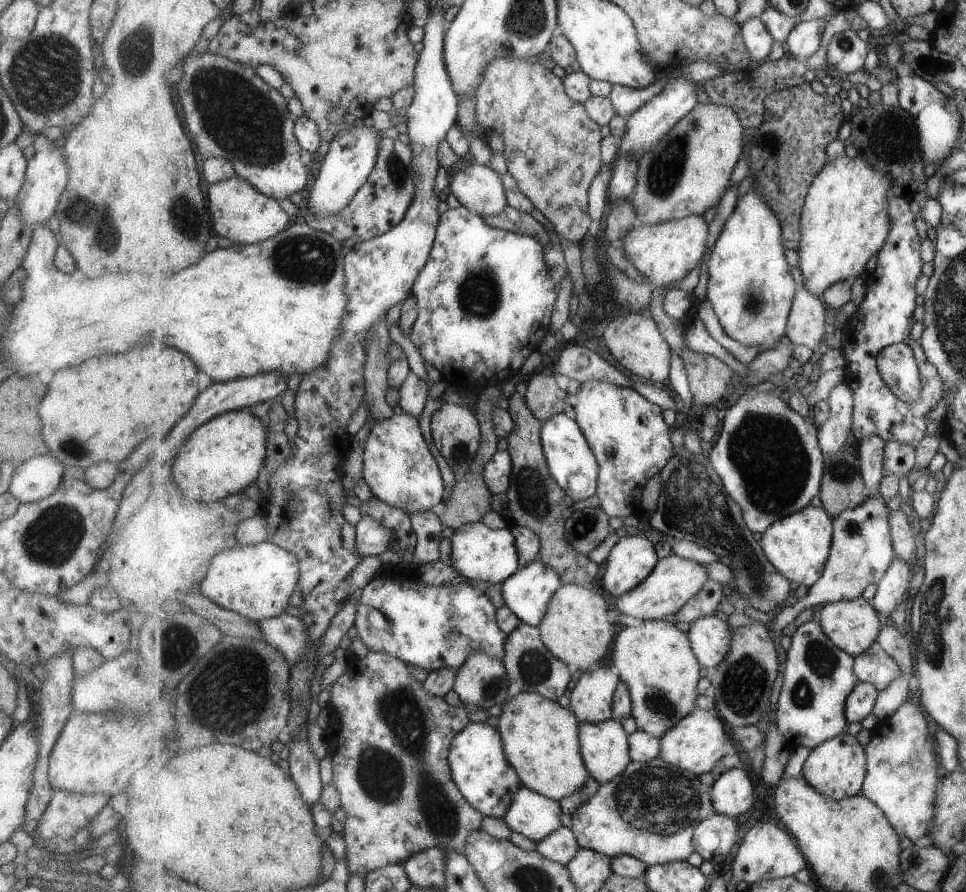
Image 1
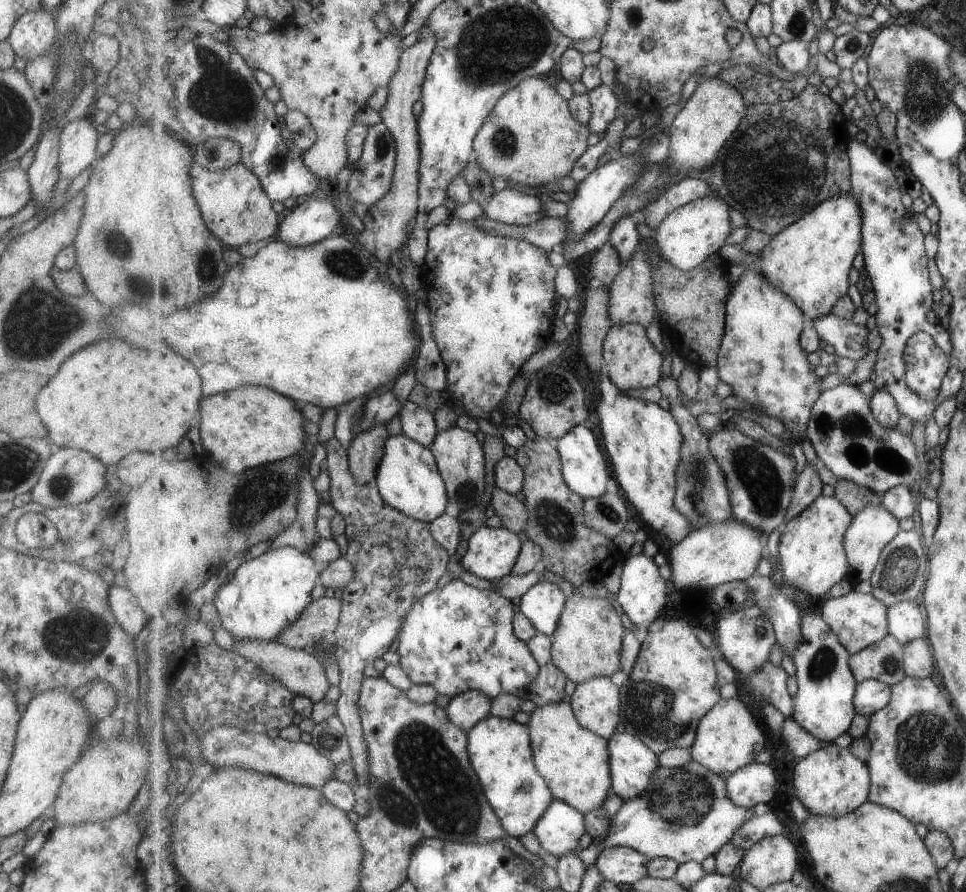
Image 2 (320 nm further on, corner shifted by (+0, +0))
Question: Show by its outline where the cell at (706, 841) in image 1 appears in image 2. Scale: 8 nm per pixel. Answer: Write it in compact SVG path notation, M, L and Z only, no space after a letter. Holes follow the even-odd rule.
M769 812L764 816L755 815L751 820L748 820L741 826L732 841L748 851L764 838L777 835L785 835L785 826L773 812Z

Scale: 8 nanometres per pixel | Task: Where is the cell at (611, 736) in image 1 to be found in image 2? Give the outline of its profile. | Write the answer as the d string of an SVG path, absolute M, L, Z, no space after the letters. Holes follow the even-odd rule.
M627 731L609 738L609 750L612 792L625 801L640 797L650 788L653 775L661 766L659 755Z

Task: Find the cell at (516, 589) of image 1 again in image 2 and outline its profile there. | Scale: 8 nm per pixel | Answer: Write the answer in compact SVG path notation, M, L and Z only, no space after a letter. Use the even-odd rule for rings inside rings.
M541 582L533 585L522 597L520 610L536 626L539 633L552 637L560 625L568 599L557 584Z

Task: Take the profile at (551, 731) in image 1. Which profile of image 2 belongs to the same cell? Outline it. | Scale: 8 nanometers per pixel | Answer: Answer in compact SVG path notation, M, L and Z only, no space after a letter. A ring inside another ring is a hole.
M549 703L545 706L537 706L533 713L529 714L528 724L532 736L532 749L540 773L548 780L555 799L569 803L580 810L584 815L595 809L600 809L605 804L612 792L612 766L609 750L609 738L595 734L585 728L579 721L573 710L572 703Z

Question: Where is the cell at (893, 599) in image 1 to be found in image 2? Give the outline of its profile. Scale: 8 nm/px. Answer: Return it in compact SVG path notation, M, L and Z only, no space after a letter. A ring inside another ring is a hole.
M915 600L901 601L888 609L890 633L904 645L927 636L927 622Z

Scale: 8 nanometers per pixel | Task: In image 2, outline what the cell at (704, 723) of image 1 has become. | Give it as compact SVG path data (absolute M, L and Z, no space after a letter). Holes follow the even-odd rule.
M738 697L732 699L721 699L703 718L697 733L696 744L690 749L695 761L705 766L714 773L725 774L730 772L730 776L736 773L744 766L753 764L755 756L767 746L767 738L765 738L765 730L759 724L759 720L755 718L755 714L749 710L749 706L739 700Z

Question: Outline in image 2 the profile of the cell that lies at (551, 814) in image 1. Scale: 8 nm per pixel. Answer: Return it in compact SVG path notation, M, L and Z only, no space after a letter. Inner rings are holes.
M555 799L548 808L548 812L541 817L534 830L542 842L544 850L555 855L563 857L566 854L573 853L579 848L581 838L588 832L585 822L585 815L569 803Z

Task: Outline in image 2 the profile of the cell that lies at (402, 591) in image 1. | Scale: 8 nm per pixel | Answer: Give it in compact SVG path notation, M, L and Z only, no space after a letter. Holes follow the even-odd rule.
M454 576L448 585L434 589L413 603L399 636L400 666L412 684L434 686L440 695L447 697L453 698L470 690L484 692L492 700L503 693L516 695L538 680L540 662L528 642L516 635L515 616L509 597L495 589L479 590Z

